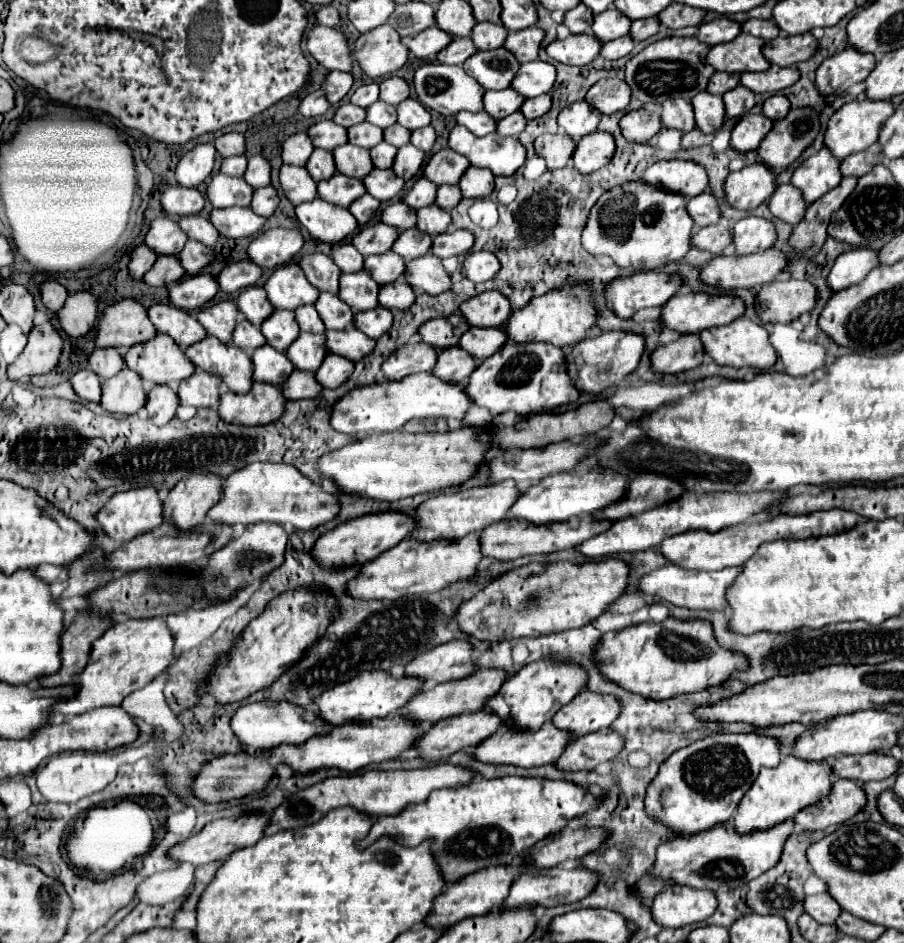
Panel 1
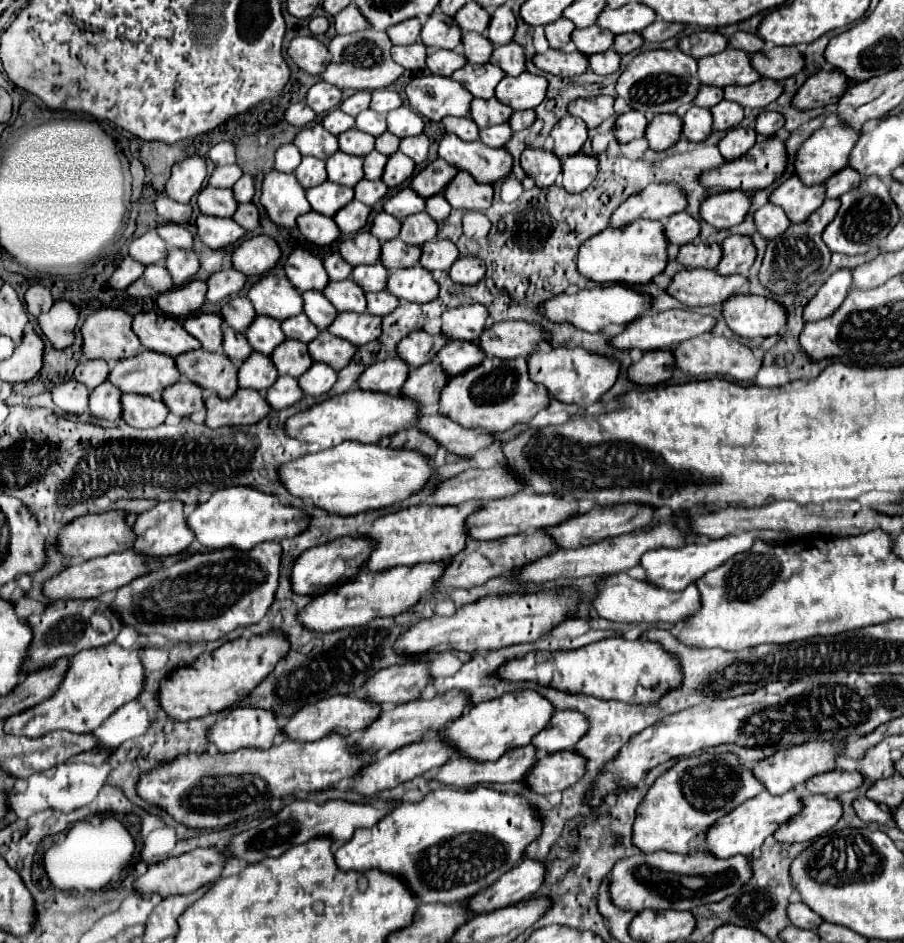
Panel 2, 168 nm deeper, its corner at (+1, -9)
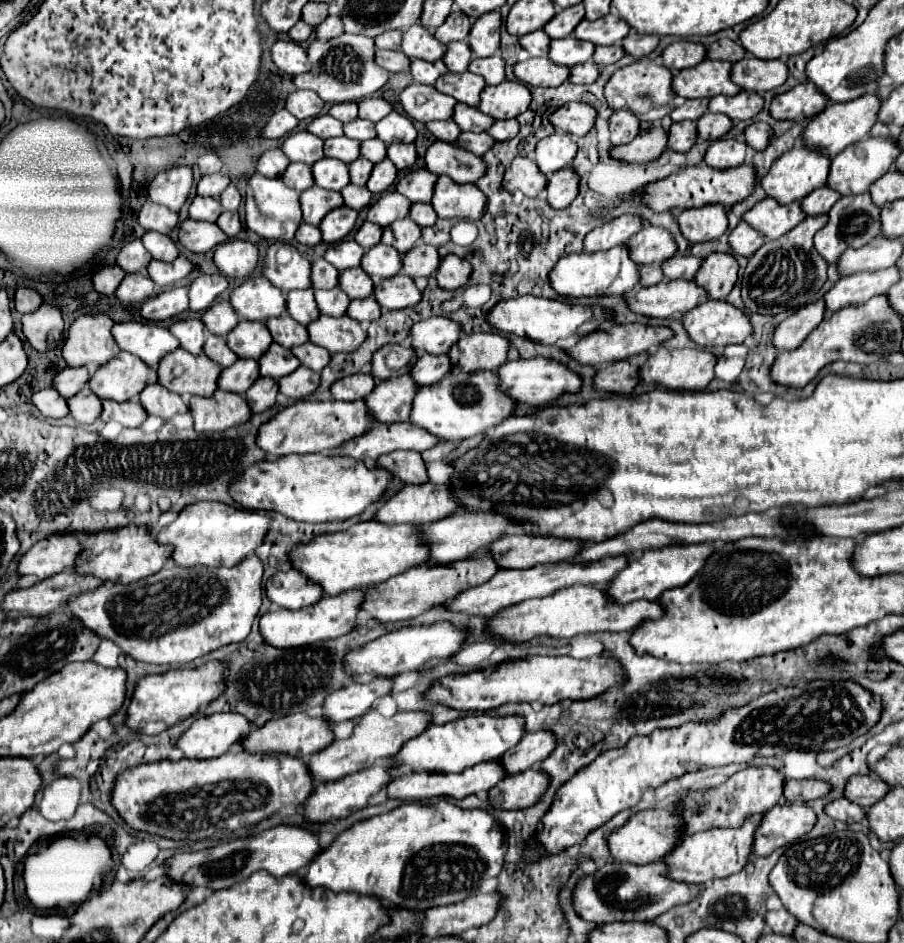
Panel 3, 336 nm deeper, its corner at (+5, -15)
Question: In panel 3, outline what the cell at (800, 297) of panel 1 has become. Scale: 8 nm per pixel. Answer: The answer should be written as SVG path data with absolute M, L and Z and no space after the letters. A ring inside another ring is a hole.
M705 301L683 319L689 337L699 347L727 347L753 335L751 319L727 301Z

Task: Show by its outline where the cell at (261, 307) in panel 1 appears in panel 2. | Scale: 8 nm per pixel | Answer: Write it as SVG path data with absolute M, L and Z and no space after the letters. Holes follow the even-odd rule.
M243 295L231 297L219 311L219 315L223 315L223 323L231 329L235 329L237 333L245 333L245 329L251 325L253 317L255 317L255 309L251 305L251 301Z

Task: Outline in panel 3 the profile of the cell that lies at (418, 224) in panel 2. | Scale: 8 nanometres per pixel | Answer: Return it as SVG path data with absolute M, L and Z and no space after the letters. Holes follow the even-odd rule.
M409 217L407 219L399 219L391 225L387 225L383 229L383 243L385 245L391 245L395 247L397 251L401 253L407 253L415 247L415 243L421 239L421 229L415 221L411 221Z

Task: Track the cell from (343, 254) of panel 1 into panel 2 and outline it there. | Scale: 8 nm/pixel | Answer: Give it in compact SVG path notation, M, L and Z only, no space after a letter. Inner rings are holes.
M331 253L323 261L323 265L325 265L325 271L329 275L329 281L343 281L343 279L347 279L351 275L351 269L353 269L347 261L343 261L339 257L339 253Z

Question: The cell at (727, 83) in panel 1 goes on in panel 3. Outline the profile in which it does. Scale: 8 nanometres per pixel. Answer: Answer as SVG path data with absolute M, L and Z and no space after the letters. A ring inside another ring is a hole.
M685 99L673 109L671 119L673 121L683 121L683 119L697 121L701 115L707 113L707 105L709 105L709 99Z

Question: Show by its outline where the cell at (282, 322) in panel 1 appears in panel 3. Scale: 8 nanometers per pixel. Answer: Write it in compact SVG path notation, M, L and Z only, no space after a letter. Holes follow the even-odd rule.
M239 321L239 325L227 335L227 345L239 355L259 361L267 347L273 343L269 329L265 323L247 323Z

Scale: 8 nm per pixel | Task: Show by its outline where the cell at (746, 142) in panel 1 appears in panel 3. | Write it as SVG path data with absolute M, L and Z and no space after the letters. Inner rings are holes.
M717 139L705 153L705 163L715 169L737 167L745 161L745 141L739 139Z

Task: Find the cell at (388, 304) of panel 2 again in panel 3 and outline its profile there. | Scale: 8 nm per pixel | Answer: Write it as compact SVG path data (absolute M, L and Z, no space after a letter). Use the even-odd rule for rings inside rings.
M367 297L367 299L355 299L351 301L349 309L347 309L347 315L355 321L359 321L361 325L367 325L375 319L379 319L381 315L381 307L379 303L375 301L375 297Z

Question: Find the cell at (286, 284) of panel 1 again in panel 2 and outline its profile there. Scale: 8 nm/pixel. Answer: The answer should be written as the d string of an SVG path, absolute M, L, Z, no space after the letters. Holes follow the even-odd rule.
M281 265L267 271L257 283L253 283L247 291L247 297L251 299L255 313L279 321L303 311L303 299L287 281Z

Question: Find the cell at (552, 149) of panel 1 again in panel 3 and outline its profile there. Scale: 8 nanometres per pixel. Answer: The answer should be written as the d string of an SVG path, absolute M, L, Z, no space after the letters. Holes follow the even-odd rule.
M515 157L511 167L507 167L503 177L503 187L507 191L523 191L527 197L537 197L547 187L547 177L539 171L539 167L527 157Z

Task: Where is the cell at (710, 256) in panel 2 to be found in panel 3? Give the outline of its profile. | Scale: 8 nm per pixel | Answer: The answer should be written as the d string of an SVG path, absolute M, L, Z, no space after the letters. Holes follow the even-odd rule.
M675 255L671 259L667 259L661 267L667 279L695 279L695 273L699 271L703 259L695 257L695 255Z

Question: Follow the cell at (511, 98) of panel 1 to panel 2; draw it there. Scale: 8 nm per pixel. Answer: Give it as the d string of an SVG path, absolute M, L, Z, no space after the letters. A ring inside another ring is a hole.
M473 99L469 113L471 113L471 119L479 125L479 129L483 129L483 127L507 123L513 109L499 103L497 99Z

